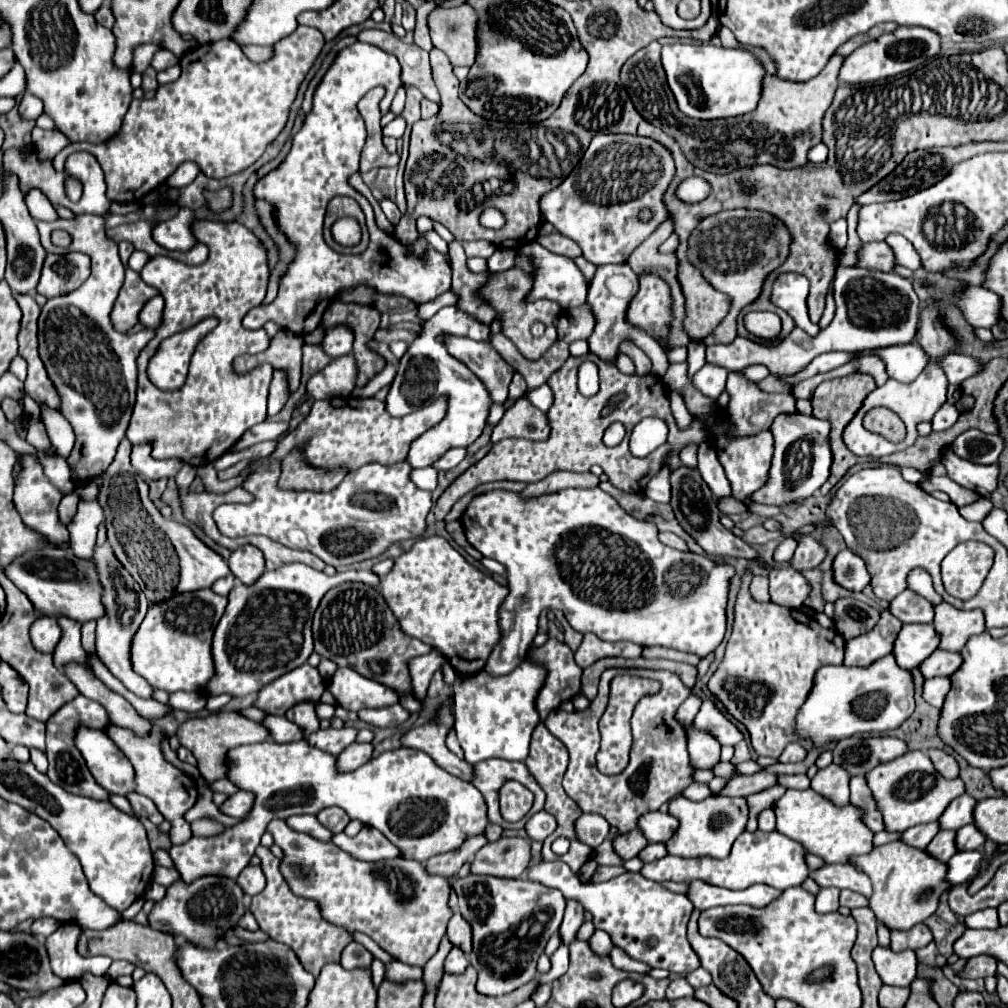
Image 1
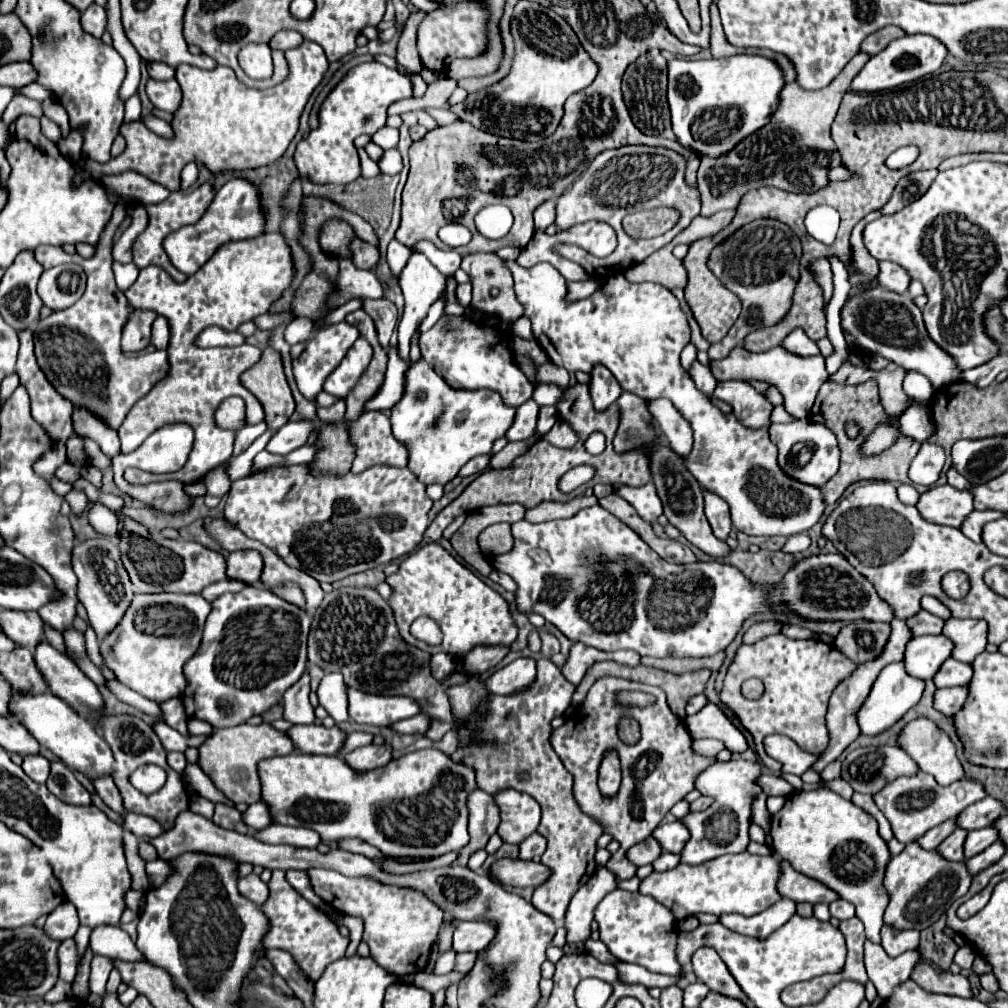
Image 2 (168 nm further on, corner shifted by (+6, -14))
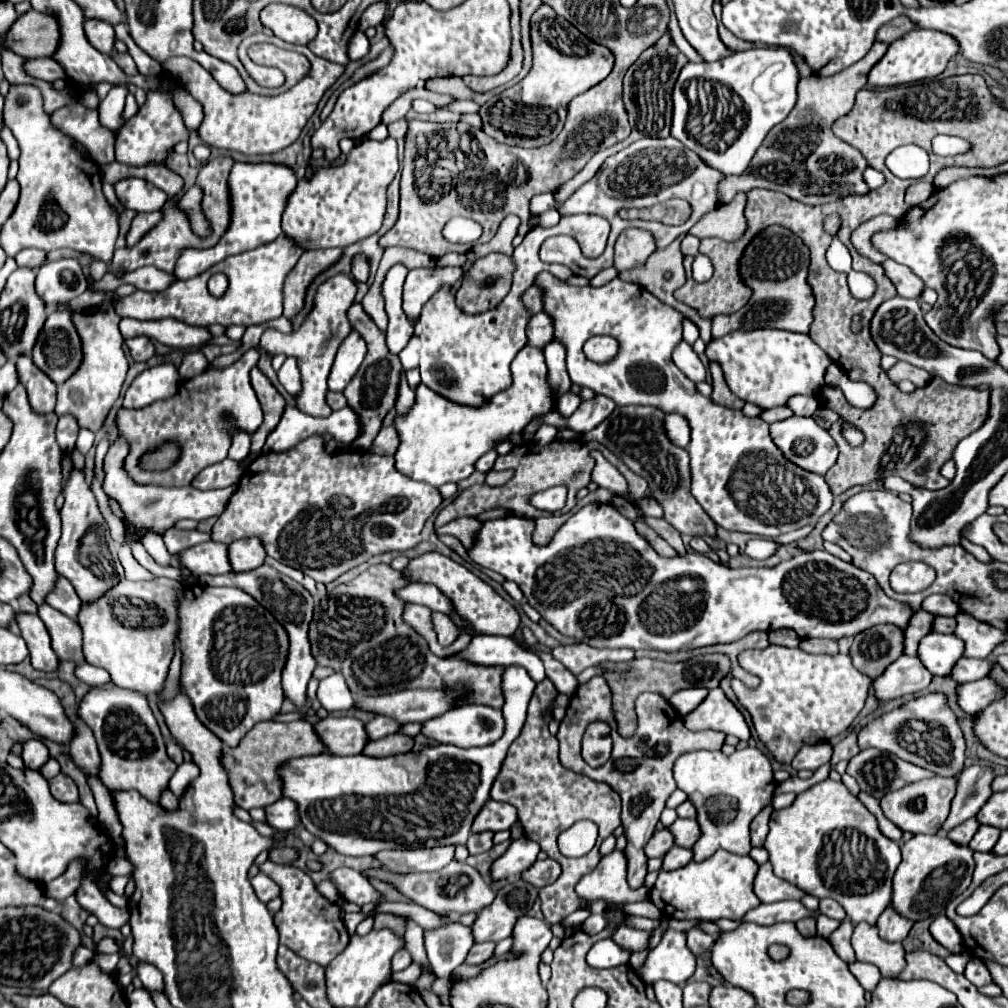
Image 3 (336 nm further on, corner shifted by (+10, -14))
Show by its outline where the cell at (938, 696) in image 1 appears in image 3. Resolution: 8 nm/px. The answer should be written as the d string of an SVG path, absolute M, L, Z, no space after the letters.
M988 678L968 682L968 684L958 684L956 688L956 702L966 714L980 712L998 696L1002 696L1000 690L994 686L994 680L988 680Z

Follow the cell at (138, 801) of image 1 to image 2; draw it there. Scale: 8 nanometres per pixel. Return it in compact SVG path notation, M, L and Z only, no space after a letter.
M98 776L98 778L94 778L92 786L98 792L98 796L104 800L106 806L110 806L118 814L124 814L120 792L118 792L118 788L116 788L116 784L114 784L114 780L110 776Z

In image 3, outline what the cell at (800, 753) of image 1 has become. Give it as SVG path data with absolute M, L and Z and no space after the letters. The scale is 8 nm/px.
M830 744L802 746L792 760L792 768L794 770L818 770L822 764L828 764L830 758L832 758Z

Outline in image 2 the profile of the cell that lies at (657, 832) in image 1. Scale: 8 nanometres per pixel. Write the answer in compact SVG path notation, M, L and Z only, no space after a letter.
M676 820L670 824L660 824L660 828L654 830L654 838L662 844L666 852L680 854L684 844L690 840L690 832L680 820Z

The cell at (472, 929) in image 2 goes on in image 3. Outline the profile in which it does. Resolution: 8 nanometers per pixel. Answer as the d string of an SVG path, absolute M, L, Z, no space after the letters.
M516 880L496 892L494 902L484 908L474 924L474 942L500 942L512 934L516 918L524 914L532 902L538 900L538 892L532 884Z

